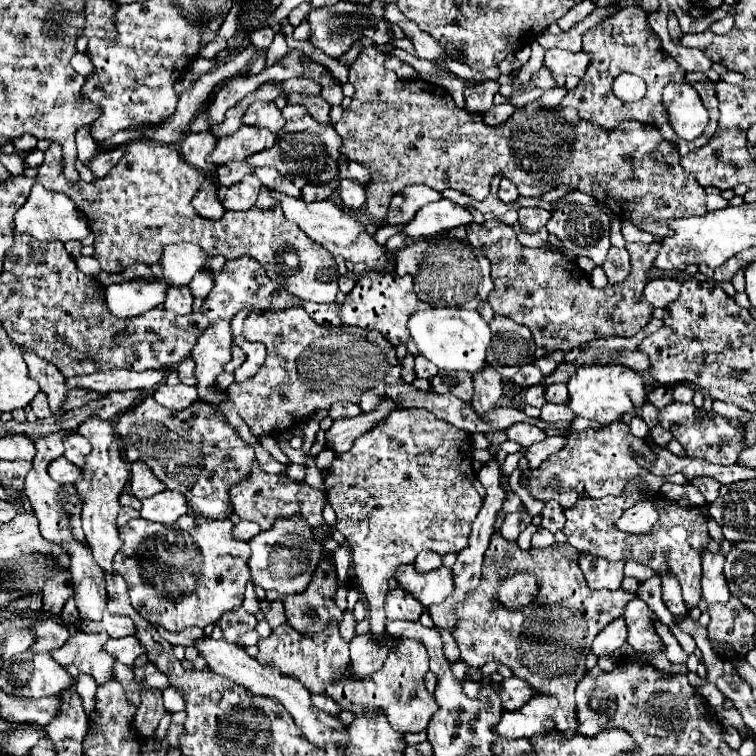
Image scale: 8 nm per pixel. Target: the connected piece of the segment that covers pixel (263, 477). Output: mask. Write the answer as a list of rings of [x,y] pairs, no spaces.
[[[260,467],[252,469],[252,475],[248,475],[248,479],[236,487],[232,487],[232,509],[240,519],[248,519],[248,521],[256,521],[260,523],[262,529],[272,529],[272,525],[276,523],[276,519],[280,517],[294,517],[294,515],[302,515],[302,519],[310,525],[314,539],[318,543],[324,543],[326,537],[332,535],[332,527],[324,521],[322,517],[322,509],[326,505],[326,491],[318,491],[310,485],[296,483],[294,479],[290,479],[288,475],[270,475],[266,471],[262,471]]]

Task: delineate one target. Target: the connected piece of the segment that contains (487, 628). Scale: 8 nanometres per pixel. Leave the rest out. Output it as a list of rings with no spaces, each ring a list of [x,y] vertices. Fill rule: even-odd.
[[[494,535],[490,541],[490,547],[484,555],[484,577],[480,587],[468,595],[468,599],[456,607],[458,613],[458,625],[452,631],[460,653],[462,653],[462,661],[466,661],[472,667],[482,667],[488,661],[500,661],[504,665],[508,665],[512,669],[512,673],[518,679],[524,679],[532,691],[536,691],[536,695],[548,695],[558,699],[560,707],[558,707],[558,715],[552,715],[554,723],[556,723],[556,731],[562,733],[564,739],[570,739],[572,735],[576,735],[578,729],[578,719],[576,719],[576,703],[574,703],[574,689],[578,685],[578,681],[584,677],[584,657],[590,651],[590,645],[594,641],[594,637],[604,629],[605,626],[618,617],[624,617],[624,612],[628,601],[632,599],[632,593],[626,593],[624,589],[618,591],[592,591],[588,589],[584,575],[578,567],[578,551],[574,547],[566,545],[558,545],[554,543],[548,549],[538,549],[538,553],[532,551],[520,551],[518,545],[514,541],[506,541],[500,535]],[[516,571],[530,571],[536,575],[538,581],[538,593],[536,599],[522,609],[506,609],[498,597],[496,597],[496,585],[510,577]]]

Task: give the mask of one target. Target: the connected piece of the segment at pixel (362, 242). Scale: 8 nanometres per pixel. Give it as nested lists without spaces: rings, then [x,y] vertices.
[[[272,193],[272,197],[276,201],[282,203],[284,209],[284,217],[296,225],[300,225],[300,229],[312,237],[312,241],[316,241],[318,245],[326,247],[330,253],[334,255],[342,255],[346,261],[350,263],[366,263],[368,269],[372,271],[384,271],[386,263],[388,263],[388,249],[384,245],[380,245],[374,235],[370,235],[364,227],[364,223],[356,217],[356,213],[346,211],[342,207],[338,207],[334,201],[314,201],[314,203],[306,203],[302,199],[294,199],[286,193]]]

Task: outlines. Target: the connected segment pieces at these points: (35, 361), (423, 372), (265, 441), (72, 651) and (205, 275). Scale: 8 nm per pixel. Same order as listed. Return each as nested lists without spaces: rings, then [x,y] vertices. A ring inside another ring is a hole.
[[[24,349],[24,361],[26,361],[26,365],[28,365],[28,375],[30,375],[30,379],[38,381],[40,391],[46,393],[52,415],[62,415],[62,413],[66,413],[64,401],[66,401],[66,397],[68,397],[68,387],[66,387],[66,383],[64,383],[64,375],[58,373],[58,369],[56,369],[52,363],[40,359],[38,355],[34,355],[34,353],[28,351],[28,349]]]
[[[422,355],[414,357],[414,371],[418,377],[424,377],[424,379],[432,379],[438,373],[438,369],[428,359],[424,359]]]
[[[260,435],[258,439],[260,439],[260,445],[266,447],[282,465],[288,465],[288,463],[290,463],[290,459],[276,447],[276,437],[274,437],[274,435]]]
[[[70,627],[68,643],[62,649],[52,651],[56,663],[62,667],[74,665],[82,673],[88,673],[96,679],[96,683],[106,683],[112,679],[112,655],[104,651],[104,643],[108,641],[108,633],[102,631],[98,635],[86,635]]]
[[[200,271],[200,273],[194,275],[194,279],[190,281],[190,289],[192,289],[192,295],[194,295],[194,311],[200,311],[204,299],[212,291],[212,287],[214,287],[214,279],[208,271]]]

